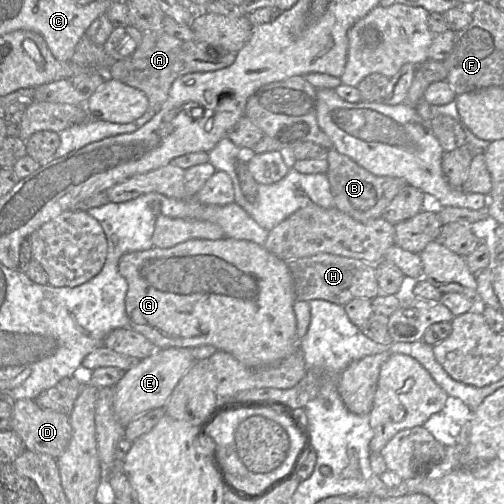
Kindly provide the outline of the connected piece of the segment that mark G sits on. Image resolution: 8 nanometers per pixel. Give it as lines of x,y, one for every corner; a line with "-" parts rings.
224,237
218,240
191,239
171,248
153,247
150,250
130,252
122,255
119,259
118,271
128,284
125,307
130,319
131,329
147,338
156,349
194,348
211,345
218,351
231,354
246,367
263,368
278,364
299,347
296,318
293,311
295,302
294,281
290,269
286,261
254,242

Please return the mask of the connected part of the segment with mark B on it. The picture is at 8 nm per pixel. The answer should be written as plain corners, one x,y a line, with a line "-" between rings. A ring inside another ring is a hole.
335,149
328,150
327,161
326,175
335,207
360,222
382,217
384,210
393,198
407,185
407,182
402,178
372,174
350,157

